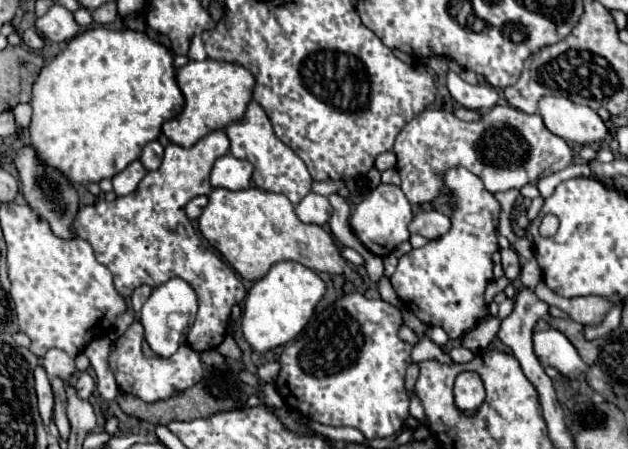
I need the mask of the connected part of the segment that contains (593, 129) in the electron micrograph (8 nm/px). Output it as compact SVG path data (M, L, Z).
M541 97L539 115L551 133L563 137L567 143L595 145L609 139L609 129L601 117L585 107L563 97Z

